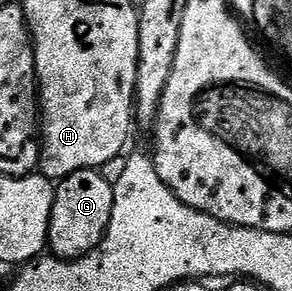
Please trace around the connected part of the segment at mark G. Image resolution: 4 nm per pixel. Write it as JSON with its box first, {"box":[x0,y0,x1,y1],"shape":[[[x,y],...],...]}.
{"box":[47,169,114,261],"shape":[[[95,169],[78,171],[55,186],[56,198],[50,215],[47,243],[47,248],[55,256],[65,261],[74,261],[100,246],[108,234],[110,215],[114,211],[112,187],[103,172]]]}

